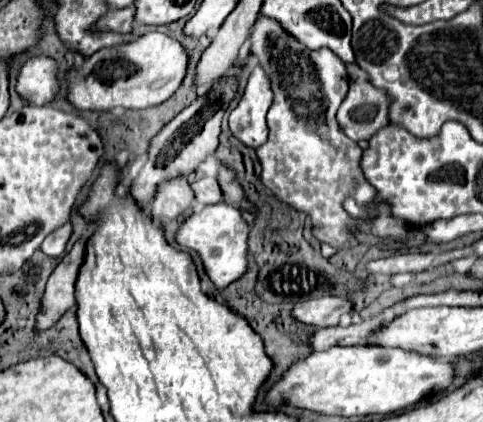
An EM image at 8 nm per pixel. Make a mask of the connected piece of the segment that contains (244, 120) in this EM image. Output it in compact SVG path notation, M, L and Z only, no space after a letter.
M257 64L249 76L247 88L241 96L241 102L229 114L229 128L243 144L259 148L267 140L265 114L273 102L271 82L265 70Z

